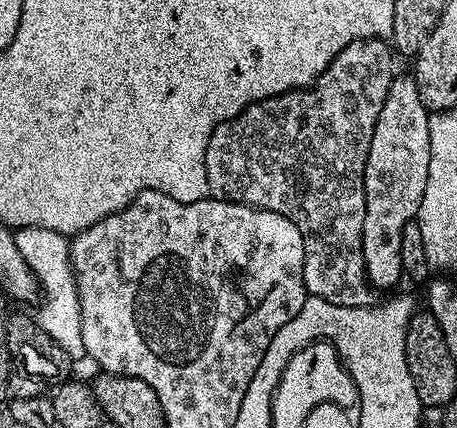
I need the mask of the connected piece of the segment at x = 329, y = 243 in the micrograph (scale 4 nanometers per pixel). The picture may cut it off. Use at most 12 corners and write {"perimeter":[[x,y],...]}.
{"perimeter":[[381,38],[221,122],[210,197],[304,240],[309,297],[373,306],[364,168]]}

